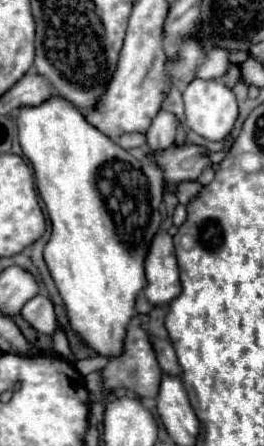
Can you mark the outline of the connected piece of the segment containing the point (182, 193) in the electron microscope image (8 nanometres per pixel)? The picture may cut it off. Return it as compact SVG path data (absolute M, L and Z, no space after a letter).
M184 181L184 183L178 183L178 187L176 187L176 197L178 197L180 203L186 205L200 189L202 189L202 185L200 185L198 181Z

